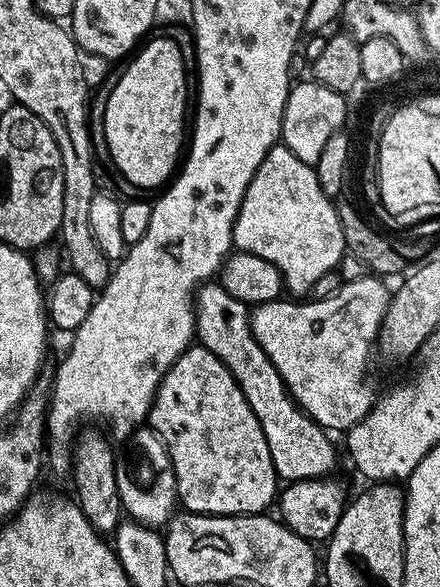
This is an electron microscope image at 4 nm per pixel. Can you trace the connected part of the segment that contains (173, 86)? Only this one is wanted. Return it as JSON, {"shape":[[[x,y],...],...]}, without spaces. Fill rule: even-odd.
{"shape":[[[149,38],[127,60],[128,68],[121,73],[120,80],[112,87],[112,92],[110,90],[107,92],[102,106],[111,163],[116,165],[121,175],[130,184],[136,187],[157,187],[158,189],[173,178],[182,159],[182,148],[186,143],[184,106],[188,103],[188,71],[184,68],[184,51],[174,40],[151,39]]]}

